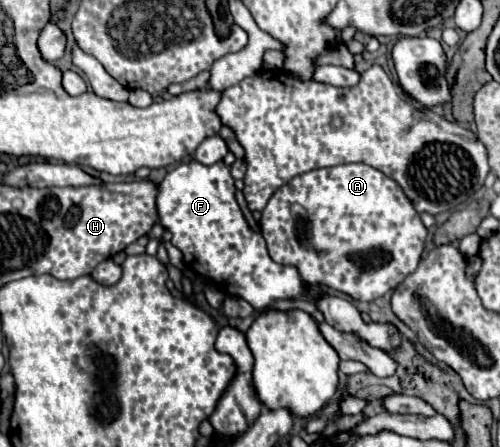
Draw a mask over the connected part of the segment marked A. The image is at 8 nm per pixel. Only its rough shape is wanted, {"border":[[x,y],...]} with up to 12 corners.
{"border":[[364,163],[294,177],[260,227],[276,263],[360,301],[428,235]]}

